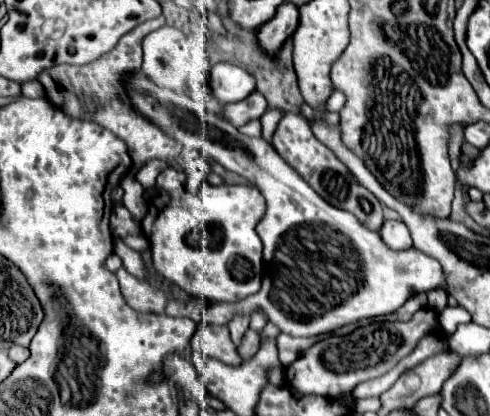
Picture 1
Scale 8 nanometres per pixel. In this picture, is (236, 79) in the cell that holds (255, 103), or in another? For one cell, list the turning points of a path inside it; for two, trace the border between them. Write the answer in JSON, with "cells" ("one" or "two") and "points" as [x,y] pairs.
{"cells":"two","points":[[225,104],[239,102],[240,100],[247,98],[256,89]]}

